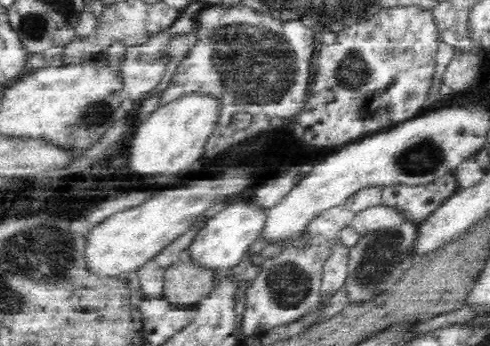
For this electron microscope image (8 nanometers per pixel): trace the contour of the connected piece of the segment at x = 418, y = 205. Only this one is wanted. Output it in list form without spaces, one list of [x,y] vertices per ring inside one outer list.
[[[453,173],[440,176],[436,181],[422,185],[389,185],[383,187],[383,202],[389,206],[398,206],[421,219],[447,199],[456,186]]]

